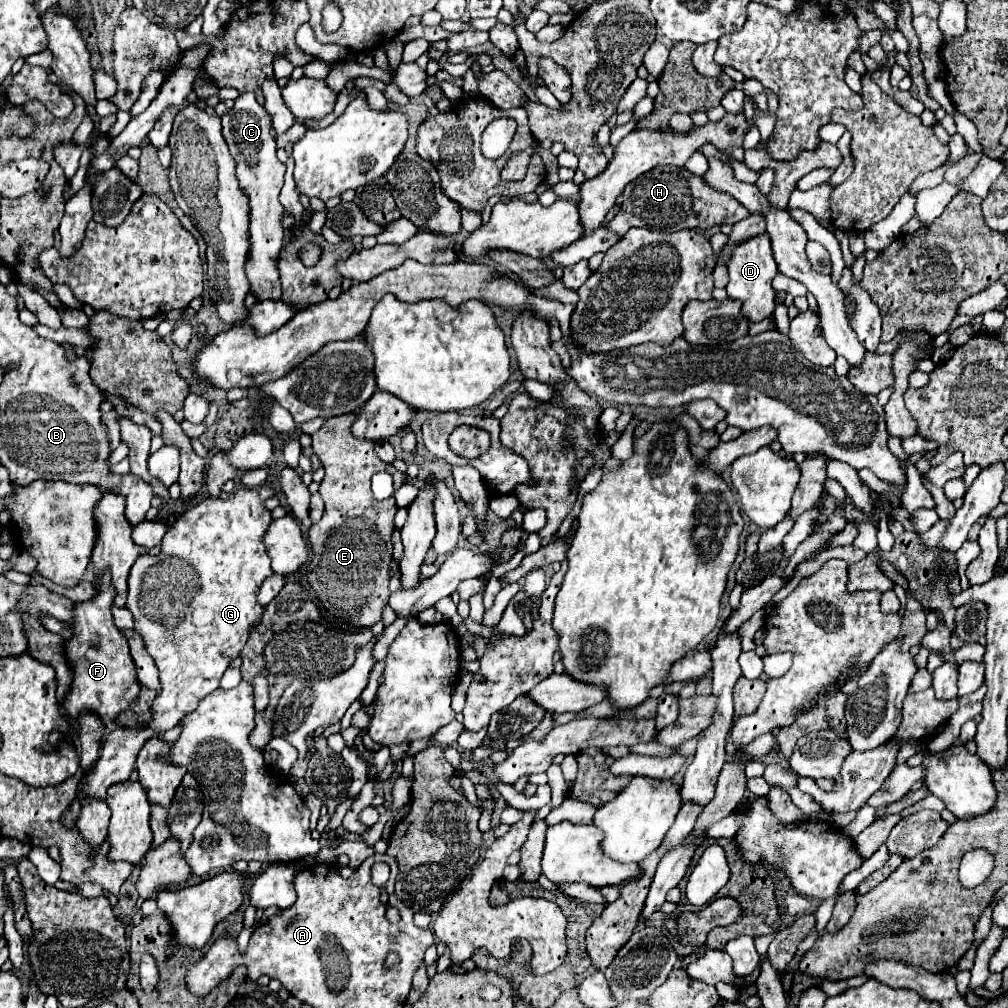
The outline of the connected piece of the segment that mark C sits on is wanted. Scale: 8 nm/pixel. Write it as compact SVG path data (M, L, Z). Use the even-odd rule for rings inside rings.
M244 92L234 102L234 108L230 108L222 116L222 134L226 138L230 154L236 160L236 174L240 186L250 196L250 206L252 206L252 218L250 218L252 254L248 260L248 280L252 282L252 294L258 296L258 300L268 300L268 298L280 300L282 288L276 270L276 254L280 252L280 246L284 246L286 232L282 228L284 206L278 202L278 194L284 182L286 166L276 158L272 118L266 112L266 108L256 102L254 94Z

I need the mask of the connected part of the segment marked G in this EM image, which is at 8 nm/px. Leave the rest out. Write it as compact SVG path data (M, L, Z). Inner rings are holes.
M262 484L256 488L236 488L228 500L212 500L206 498L186 510L178 522L166 532L162 540L162 550L158 556L140 556L130 570L130 592L128 592L128 610L134 616L136 630L146 642L148 654L154 658L156 668L160 670L162 690L150 704L150 720L138 722L134 728L120 726L108 732L100 760L90 772L84 772L80 778L80 788L90 798L106 798L106 790L112 784L124 782L130 778L134 770L134 762L142 746L150 738L162 736L166 730L174 728L204 694L210 694L220 686L220 678L224 670L230 666L234 658L240 656L248 634L256 628L264 608L256 602L256 590L266 578L273 574L270 558L266 554L266 546L262 542L268 526L272 524L270 510L264 506L268 498L276 492L270 484Z

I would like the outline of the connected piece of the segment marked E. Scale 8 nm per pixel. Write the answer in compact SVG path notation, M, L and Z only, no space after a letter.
M358 410L352 414L342 414L336 418L324 420L322 428L312 434L312 448L318 454L326 476L320 484L320 496L326 504L324 516L320 522L316 522L308 530L308 542L312 546L312 558L306 568L306 578L314 592L320 598L320 604L334 616L350 622L358 628L370 628L374 622L382 618L382 608L388 602L388 572L390 572L390 560L392 560L392 532L394 532L394 514L396 514L396 500L390 496L388 500L376 500L370 490L370 478L372 474L386 470L394 476L394 488L400 488L404 484L402 472L398 472L392 464L384 464L376 452L374 444L368 440L358 440L352 434L352 424L358 418Z

